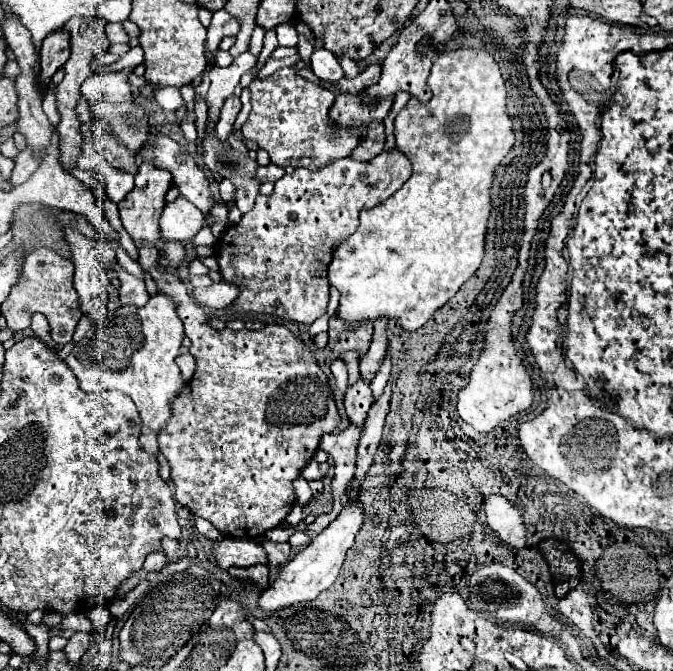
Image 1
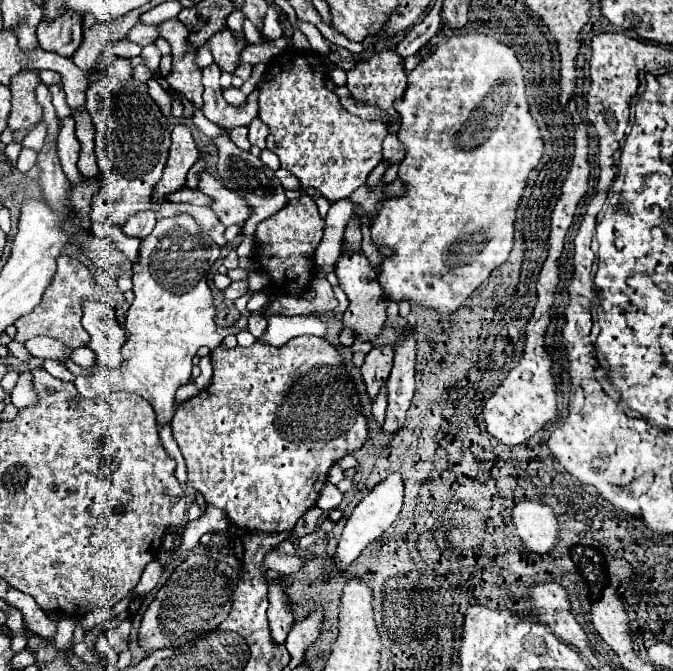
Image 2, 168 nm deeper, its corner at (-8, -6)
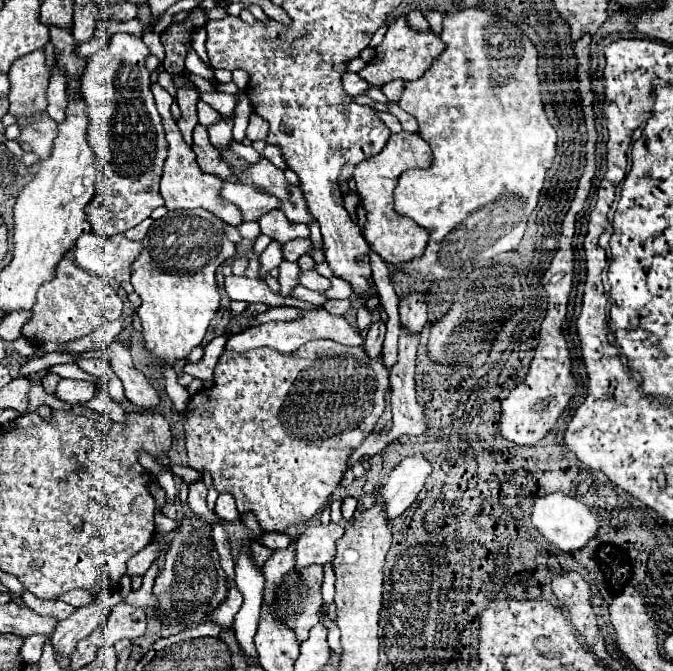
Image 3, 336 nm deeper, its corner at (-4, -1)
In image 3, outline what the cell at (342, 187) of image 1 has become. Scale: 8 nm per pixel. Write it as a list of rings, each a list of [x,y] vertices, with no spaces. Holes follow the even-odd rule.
[[[273,210],[273,214],[265,214],[265,218],[261,218],[259,226],[261,226],[263,234],[269,234],[279,244],[309,236],[309,228],[305,224],[289,222],[281,210]]]

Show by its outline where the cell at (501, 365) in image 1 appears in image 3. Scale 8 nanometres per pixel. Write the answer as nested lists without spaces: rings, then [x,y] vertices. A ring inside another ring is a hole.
[[[565,226],[563,236],[559,240],[561,248],[555,252],[549,270],[543,274],[543,284],[549,284],[551,288],[551,300],[547,302],[547,314],[539,334],[539,343],[531,362],[531,370],[525,382],[513,390],[513,398],[503,402],[503,414],[501,420],[497,422],[503,438],[521,446],[535,446],[539,440],[543,440],[549,434],[549,430],[555,426],[559,416],[565,412],[575,394],[575,378],[571,372],[573,360],[563,336],[563,322],[567,318],[567,302],[573,288],[573,270],[575,270],[573,236],[575,236],[575,226]]]

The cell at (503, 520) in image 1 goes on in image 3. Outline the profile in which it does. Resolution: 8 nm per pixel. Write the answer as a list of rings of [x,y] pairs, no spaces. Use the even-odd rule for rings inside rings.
[[[555,492],[555,494],[549,494],[549,496],[537,498],[535,504],[533,504],[531,522],[535,526],[557,526],[557,528],[539,528],[539,530],[543,532],[543,536],[549,542],[553,542],[563,552],[573,552],[573,550],[585,548],[587,542],[595,534],[599,534],[599,530],[601,530],[601,518],[597,516],[597,512],[591,510],[589,506],[585,506],[583,502],[563,494],[563,492]]]

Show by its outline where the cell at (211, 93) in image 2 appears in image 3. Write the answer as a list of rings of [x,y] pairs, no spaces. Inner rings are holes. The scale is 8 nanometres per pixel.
[[[233,116],[231,118],[221,118],[219,122],[215,122],[215,126],[209,126],[209,138],[211,138],[211,144],[221,148],[221,150],[227,150],[229,144],[233,142]]]

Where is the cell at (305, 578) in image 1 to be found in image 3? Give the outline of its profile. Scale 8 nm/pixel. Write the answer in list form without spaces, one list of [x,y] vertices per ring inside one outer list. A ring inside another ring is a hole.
[[[415,454],[411,458],[405,458],[389,474],[389,482],[377,494],[377,498],[385,502],[389,520],[401,516],[417,500],[417,494],[425,486],[425,480],[431,472],[431,462],[423,454]]]

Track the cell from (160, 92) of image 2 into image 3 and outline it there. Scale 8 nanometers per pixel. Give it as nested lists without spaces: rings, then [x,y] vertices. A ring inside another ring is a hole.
[[[153,84],[153,96],[155,96],[155,104],[157,104],[157,110],[163,118],[163,128],[165,128],[165,136],[167,136],[167,142],[169,142],[169,156],[165,160],[165,172],[163,172],[163,178],[161,178],[161,196],[165,200],[165,206],[167,210],[179,210],[179,208],[205,208],[209,212],[213,212],[217,218],[221,218],[223,222],[231,224],[231,226],[239,226],[243,224],[243,214],[241,210],[225,200],[221,196],[221,188],[223,188],[223,180],[213,176],[213,174],[207,174],[199,168],[197,160],[195,160],[195,152],[193,148],[183,140],[181,136],[181,130],[177,126],[177,122],[173,120],[171,116],[171,104],[173,104],[173,98],[171,94],[161,88],[159,84]]]

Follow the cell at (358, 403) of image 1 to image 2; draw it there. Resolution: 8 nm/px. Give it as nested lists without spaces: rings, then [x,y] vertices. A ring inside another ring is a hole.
[[[377,347],[365,355],[361,375],[363,375],[363,385],[367,391],[367,397],[371,401],[375,401],[375,397],[379,395],[379,389],[385,385],[391,365],[393,365],[393,349],[391,347]]]

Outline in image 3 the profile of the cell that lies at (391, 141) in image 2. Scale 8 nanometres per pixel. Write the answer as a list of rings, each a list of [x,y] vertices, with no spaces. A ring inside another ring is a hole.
[[[399,132],[389,138],[385,150],[381,150],[377,156],[371,156],[355,166],[353,178],[355,178],[357,194],[361,198],[365,212],[367,212],[367,222],[361,228],[361,234],[367,240],[367,244],[371,246],[371,250],[383,258],[383,262],[389,262],[393,266],[401,266],[403,262],[411,262],[411,260],[423,256],[423,252],[425,252],[425,246],[429,242],[429,230],[417,226],[413,220],[395,212],[393,190],[397,186],[399,176],[405,170],[429,168],[431,162],[433,162],[431,148],[419,134]]]

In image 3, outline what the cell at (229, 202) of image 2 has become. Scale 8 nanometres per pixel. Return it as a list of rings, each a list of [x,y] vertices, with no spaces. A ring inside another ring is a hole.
[[[225,182],[225,198],[229,198],[233,204],[237,204],[237,208],[241,208],[241,212],[245,212],[245,222],[257,222],[263,214],[275,210],[281,206],[281,202],[277,198],[273,198],[271,194],[255,188],[255,186],[247,186],[241,182]]]

